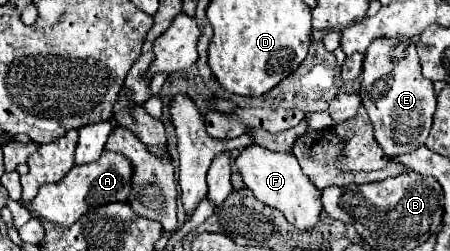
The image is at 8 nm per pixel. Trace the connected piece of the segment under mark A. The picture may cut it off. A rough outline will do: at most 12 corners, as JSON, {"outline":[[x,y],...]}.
{"outline":[[105,150],[61,182],[31,210],[69,228],[95,206],[127,200],[131,160]]}

